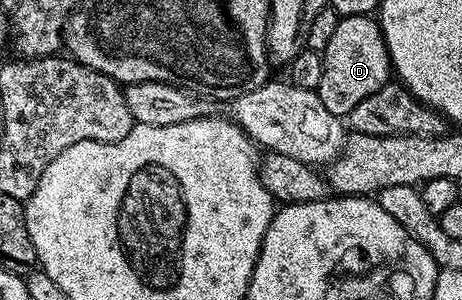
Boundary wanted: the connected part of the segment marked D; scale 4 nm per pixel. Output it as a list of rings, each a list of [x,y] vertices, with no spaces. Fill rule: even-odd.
[[[373,16],[340,17],[323,53],[323,78],[316,92],[331,114],[345,118],[367,94],[375,94],[391,80],[387,42]]]

